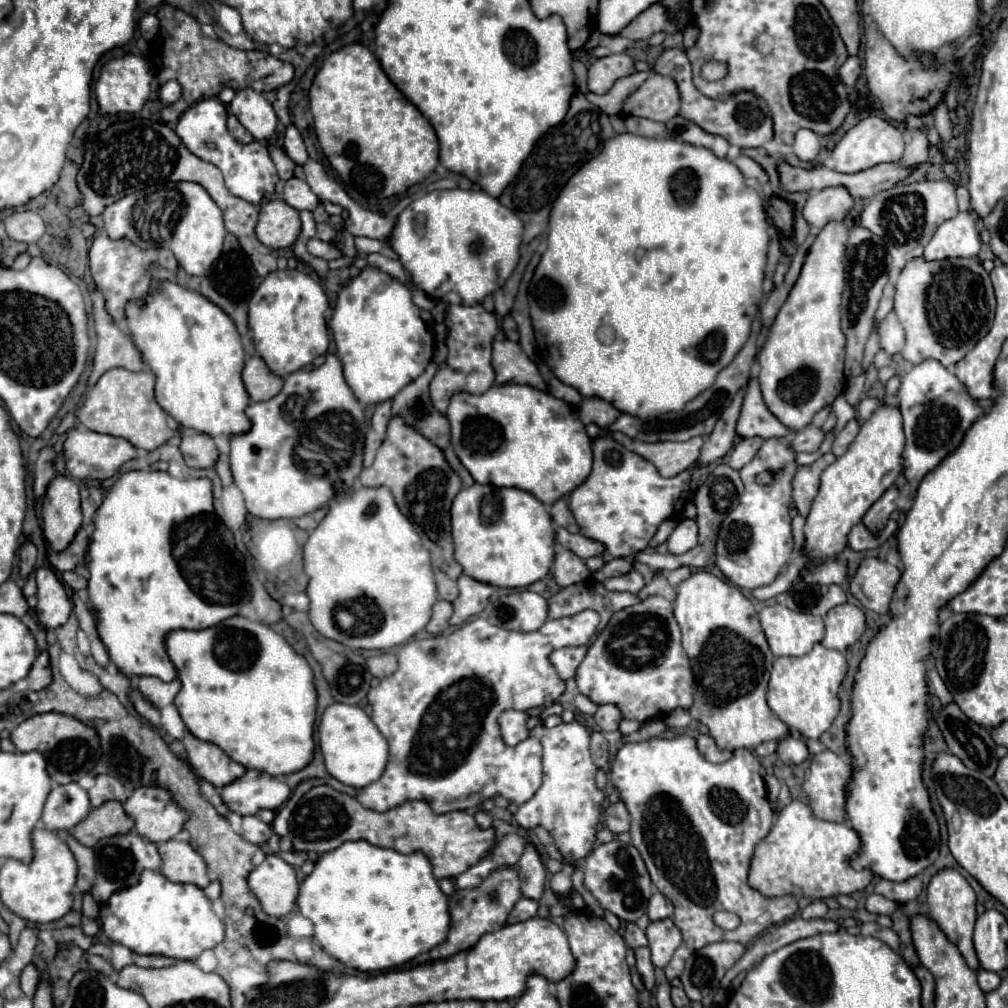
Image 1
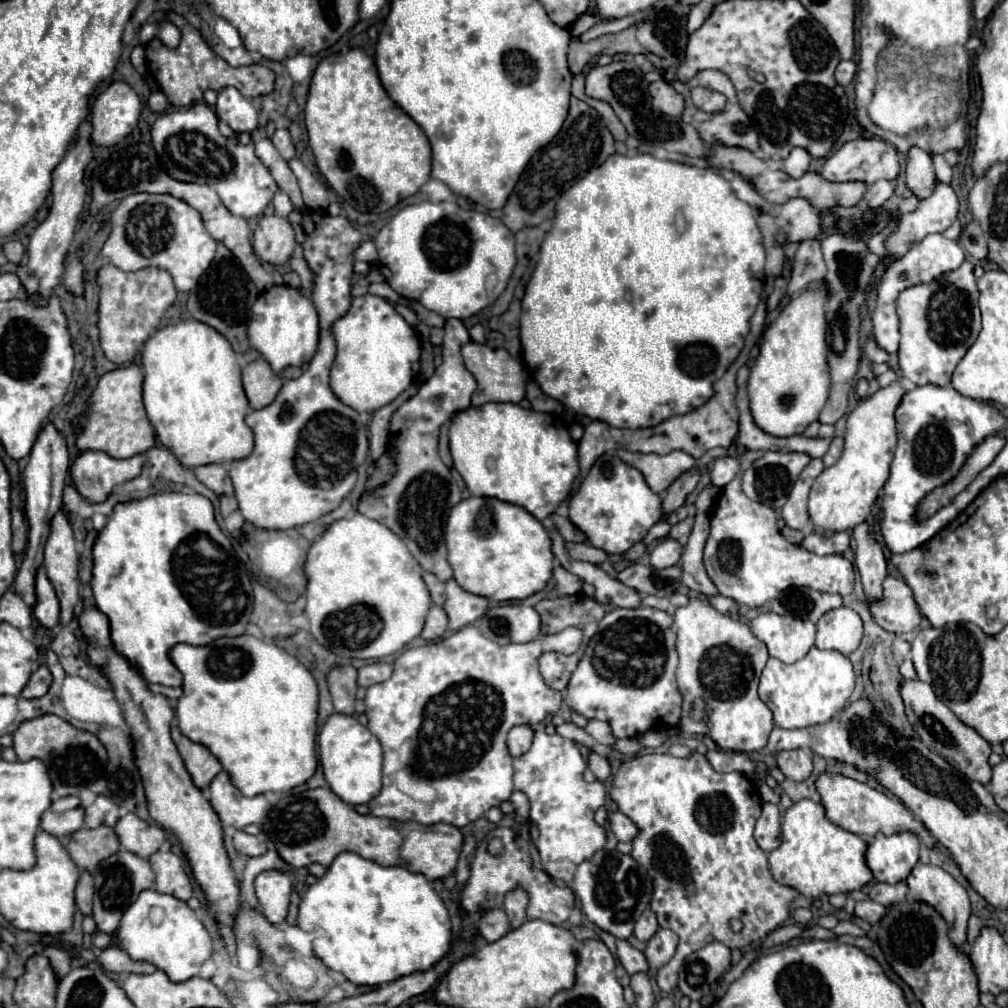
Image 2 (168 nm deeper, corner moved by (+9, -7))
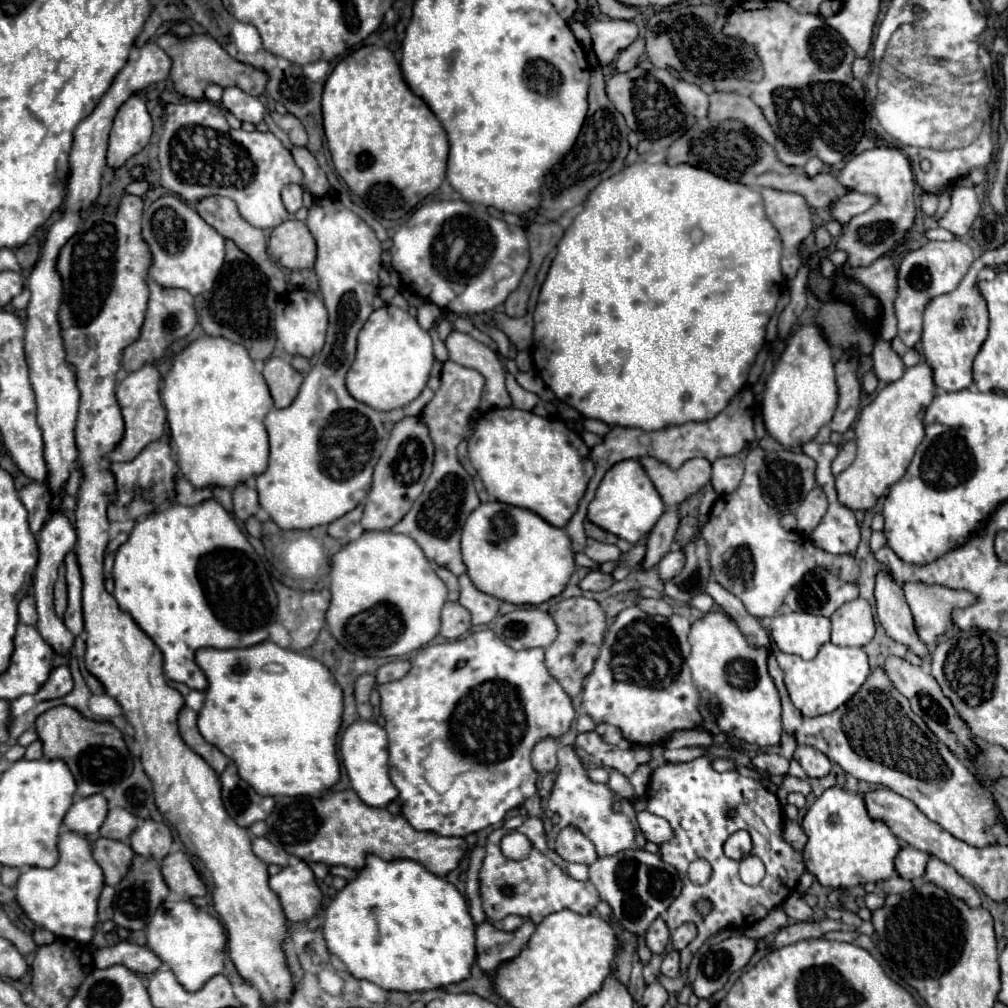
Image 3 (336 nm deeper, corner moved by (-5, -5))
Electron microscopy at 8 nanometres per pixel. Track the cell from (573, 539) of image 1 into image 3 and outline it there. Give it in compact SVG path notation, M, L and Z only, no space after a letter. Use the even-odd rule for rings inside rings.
M588 538L586 540L586 550L584 554L588 558L592 558L594 562L602 564L602 562L608 562L608 560L618 560L620 558L620 550L616 544L604 544L604 542L598 542L598 540L592 540Z

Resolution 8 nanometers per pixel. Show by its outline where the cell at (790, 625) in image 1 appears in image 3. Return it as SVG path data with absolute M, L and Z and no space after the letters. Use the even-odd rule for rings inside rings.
M790 612L774 616L768 624L774 644L786 652L804 660L816 658L818 650L830 642L830 620L824 616L812 616L808 612Z

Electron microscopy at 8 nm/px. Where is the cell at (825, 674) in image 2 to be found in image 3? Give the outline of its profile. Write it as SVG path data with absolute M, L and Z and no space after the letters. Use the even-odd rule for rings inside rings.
M832 642L824 644L820 648L818 656L810 662L802 660L800 656L784 654L784 652L776 652L776 660L778 660L780 670L784 672L784 684L786 684L786 690L788 690L792 704L806 718L834 712L836 708L846 704L860 690L860 686L866 682L866 678L870 676L868 656L862 648L836 646Z

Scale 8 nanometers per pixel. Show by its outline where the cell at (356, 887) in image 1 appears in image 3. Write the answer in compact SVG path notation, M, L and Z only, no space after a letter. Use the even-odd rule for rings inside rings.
M366 856L366 864L324 908L324 940L328 950L338 956L354 978L364 978L384 990L422 992L468 978L476 958L474 928L464 896L444 878L428 872L414 860L380 860Z

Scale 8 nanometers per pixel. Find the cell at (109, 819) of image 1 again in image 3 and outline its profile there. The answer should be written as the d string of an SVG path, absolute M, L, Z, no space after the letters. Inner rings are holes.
M98 838L94 842L92 854L104 872L106 884L112 886L116 886L124 878L124 872L128 872L128 864L132 862L134 856L132 848L126 842L114 842L106 838Z

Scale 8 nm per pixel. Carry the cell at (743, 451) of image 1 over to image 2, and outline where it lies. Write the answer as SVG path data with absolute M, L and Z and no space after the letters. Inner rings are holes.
M724 456L714 460L714 464L710 466L710 484L716 488L724 488L740 470L740 462L738 458L732 456Z

